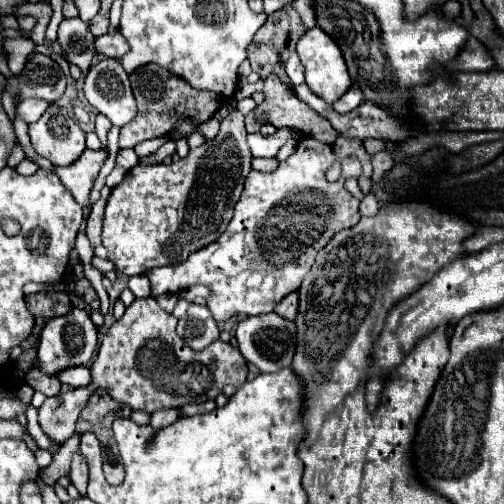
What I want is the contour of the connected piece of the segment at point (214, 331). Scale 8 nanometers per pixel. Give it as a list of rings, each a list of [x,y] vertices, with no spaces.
[[[190,304],[186,316],[178,320],[178,336],[192,350],[198,352],[198,350],[204,350],[208,344],[216,342],[219,339],[220,330],[206,306]]]

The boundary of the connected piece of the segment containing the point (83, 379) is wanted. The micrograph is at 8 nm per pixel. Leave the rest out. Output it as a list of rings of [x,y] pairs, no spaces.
[[[78,366],[78,368],[68,368],[64,372],[58,372],[56,378],[70,388],[78,388],[78,386],[88,386],[92,382],[90,370],[86,366]]]

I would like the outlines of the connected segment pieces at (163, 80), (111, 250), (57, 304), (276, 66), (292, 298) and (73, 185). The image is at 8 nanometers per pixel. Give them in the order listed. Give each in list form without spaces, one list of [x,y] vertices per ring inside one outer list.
[[[148,64],[142,66],[140,70],[130,74],[130,82],[132,82],[132,92],[138,104],[138,112],[136,118],[132,122],[128,122],[126,126],[122,126],[120,130],[120,150],[122,148],[134,148],[138,142],[144,140],[152,140],[158,136],[168,136],[170,130],[174,130],[174,126],[180,120],[192,120],[194,124],[202,124],[206,120],[210,120],[214,116],[214,112],[218,110],[218,102],[220,98],[212,92],[202,92],[196,90],[192,86],[188,86],[182,78],[170,74],[168,70]]]
[[[232,110],[224,120],[218,136],[200,148],[190,150],[190,154],[178,162],[166,164],[138,164],[128,170],[124,180],[112,188],[112,194],[106,204],[104,228],[102,228],[102,244],[108,250],[108,260],[116,266],[116,270],[124,276],[146,274],[156,266],[180,264],[192,252],[200,250],[214,242],[228,222],[232,220],[234,204],[240,198],[244,188],[244,180],[250,172],[250,148],[246,144],[246,128],[244,114],[240,110]]]
[[[38,292],[38,294],[28,294],[24,298],[28,312],[34,316],[34,328],[30,336],[20,344],[22,350],[28,350],[36,344],[40,330],[50,318],[66,314],[66,310],[72,308],[68,292]]]
[[[286,4],[284,8],[270,14],[266,24],[254,34],[248,46],[248,60],[252,64],[252,70],[260,74],[262,80],[274,72],[282,82],[290,84],[280,54],[290,54],[304,32],[306,28],[292,4]]]
[[[292,292],[292,294],[288,294],[284,300],[278,302],[278,306],[274,308],[274,312],[276,312],[278,316],[286,318],[286,320],[294,320],[294,316],[296,316],[296,302],[298,302],[296,292]]]
[[[86,148],[84,154],[72,166],[54,170],[58,174],[58,178],[62,180],[62,184],[72,192],[74,200],[84,210],[90,208],[90,190],[92,190],[92,184],[100,172],[104,160],[106,160],[104,150],[88,150]]]

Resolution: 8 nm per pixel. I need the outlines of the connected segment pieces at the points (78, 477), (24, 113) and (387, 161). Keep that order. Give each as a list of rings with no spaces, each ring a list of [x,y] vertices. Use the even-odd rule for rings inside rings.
[[[78,452],[72,458],[72,468],[70,468],[70,480],[76,486],[76,490],[80,492],[80,496],[86,496],[86,484],[88,484],[88,464],[84,462],[84,456]]]
[[[26,98],[26,100],[22,100],[20,106],[18,106],[18,114],[30,124],[30,122],[36,122],[36,120],[44,114],[44,110],[46,110],[48,106],[50,106],[50,104],[48,104],[46,100]]]
[[[384,150],[384,152],[378,152],[376,156],[372,156],[372,166],[374,166],[372,180],[374,180],[374,182],[380,182],[380,180],[384,178],[382,174],[386,174],[386,172],[390,172],[390,170],[394,168],[394,160],[392,160],[390,152]]]

